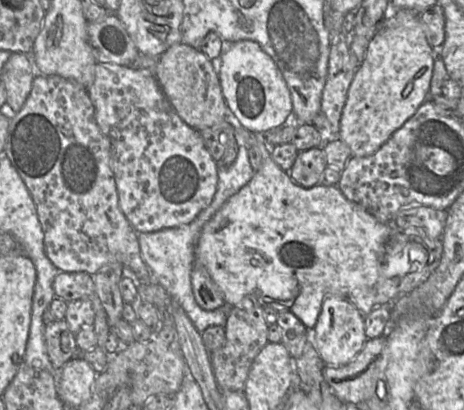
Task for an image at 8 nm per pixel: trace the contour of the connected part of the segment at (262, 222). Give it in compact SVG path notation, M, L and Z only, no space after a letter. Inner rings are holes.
M259 141L259 146L262 150L262 163L261 163L261 167L259 170L257 170L252 179L245 185L243 186L237 193L235 193L234 195L232 195L226 202L225 204L216 212L216 214L203 226L196 246L195 246L195 260L201 264L209 273L210 277L212 278L213 282L218 286L218 288L221 290L222 294L223 294L223 298L225 303L229 304L229 305L236 305L237 303L241 302L243 300L244 297L249 297L253 299L253 303L254 304L259 304L262 307L270 307L275 309L278 312L282 312L282 311L289 311L291 313L293 313L296 317L298 317L300 319L300 321L304 324L304 326L308 329L308 330L312 330L313 327L315 326L318 316L320 314L321 308L322 308L322 304L323 301L330 297L330 296L337 296L340 297L344 300L347 300L348 302L352 303L359 311L360 313L366 317L368 316L371 311L373 309L375 309L377 306L380 305L388 305L388 304L392 304L399 296L401 295L405 295L407 293L412 292L414 289L416 289L417 287L419 287L421 284L423 284L433 273L432 271L429 270L429 268L425 265L423 267L422 264L420 264L419 262L416 261L412 261L411 260L411 256L410 256L410 251L413 248L413 245L418 245L420 244L427 252L428 256L430 253L433 252L434 247L442 247L442 252L443 252L443 242L440 239L431 239L425 232L424 229L419 228L419 227L410 227L411 229L407 229L407 230L401 230L401 229L406 229L406 228L399 228L397 226L394 225L394 223L383 223L378 221L371 213L369 213L367 210L365 210L363 207L361 207L360 205L348 200L344 194L341 192L341 190L339 189L338 186L323 186L323 185L315 185L311 188L304 188L300 185L298 185L297 183L295 183L290 175L289 172L282 170L272 159L271 157L271 149L270 147L265 144L264 142Z

